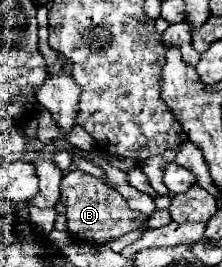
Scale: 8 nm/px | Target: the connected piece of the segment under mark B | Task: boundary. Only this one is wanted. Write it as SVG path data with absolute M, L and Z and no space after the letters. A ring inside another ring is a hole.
M75 169L63 177L61 199L65 205L69 233L77 235L79 239L83 239L87 243L95 243L95 245L105 245L113 239L119 239L125 233L139 229L149 219L147 215L133 211L117 189L109 187L103 179L93 177L85 171L79 171L79 169Z

